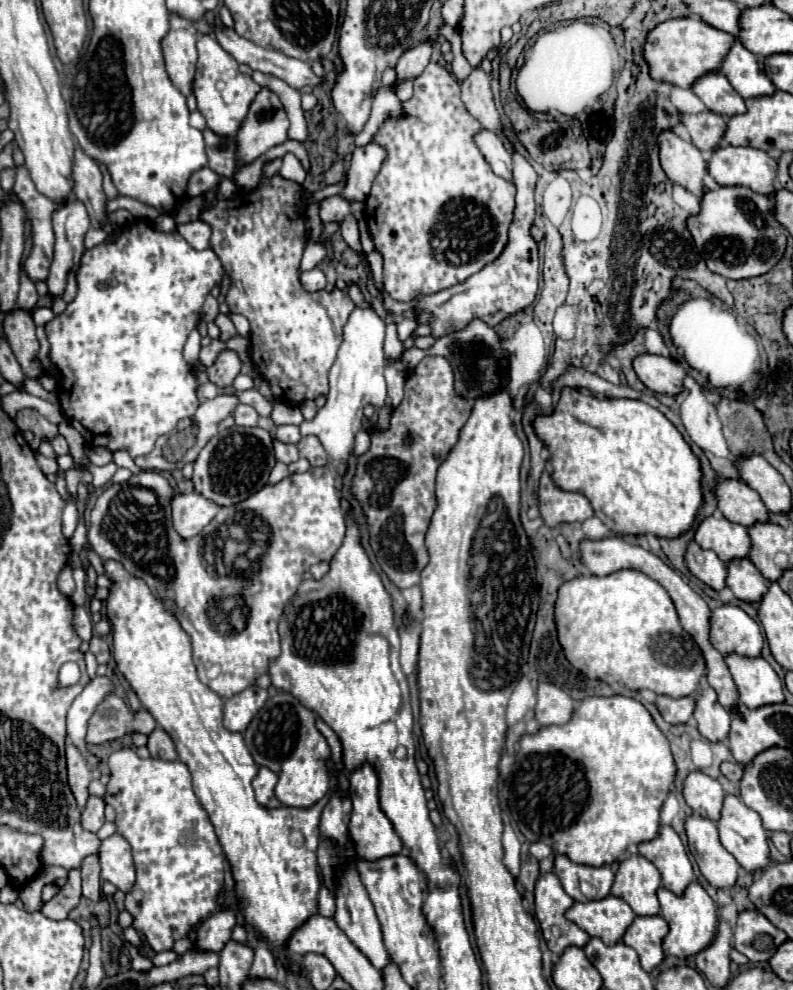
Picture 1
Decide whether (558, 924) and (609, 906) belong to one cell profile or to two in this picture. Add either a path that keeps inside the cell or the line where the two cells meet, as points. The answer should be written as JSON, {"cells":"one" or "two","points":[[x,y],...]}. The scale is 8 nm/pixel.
{"cells":"two","points":[[575,901],[565,912],[565,916],[572,923],[580,927],[582,931],[588,933],[591,938]]}

